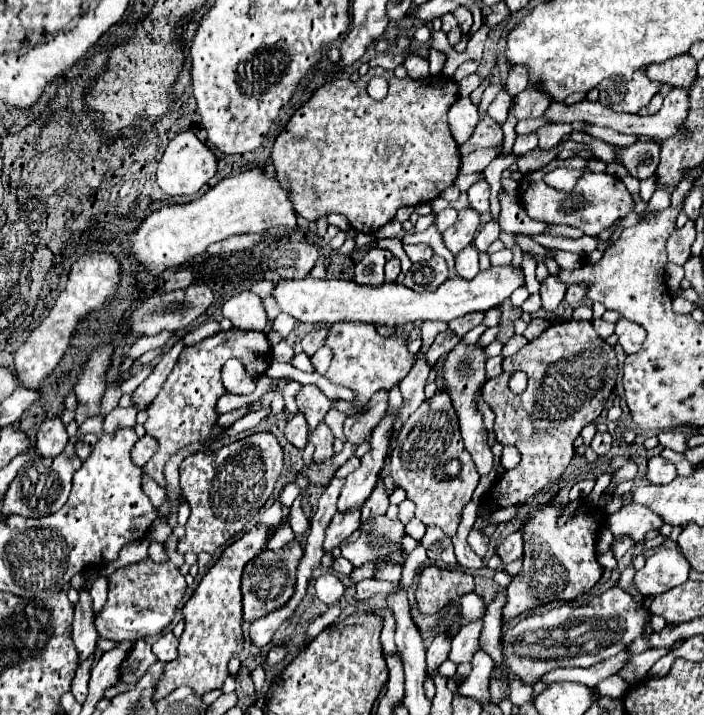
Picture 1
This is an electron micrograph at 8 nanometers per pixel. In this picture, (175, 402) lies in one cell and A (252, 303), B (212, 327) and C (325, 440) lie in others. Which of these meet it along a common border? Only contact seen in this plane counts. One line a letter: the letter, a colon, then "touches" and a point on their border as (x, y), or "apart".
A: touches (246, 330)
B: touches (203, 339)
C: apart

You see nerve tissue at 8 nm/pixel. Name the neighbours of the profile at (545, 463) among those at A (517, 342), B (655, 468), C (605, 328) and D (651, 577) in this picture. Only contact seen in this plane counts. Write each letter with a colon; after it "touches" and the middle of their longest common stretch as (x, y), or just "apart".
A: touches (518, 350)
B: apart
C: touches (597, 332)
D: apart

